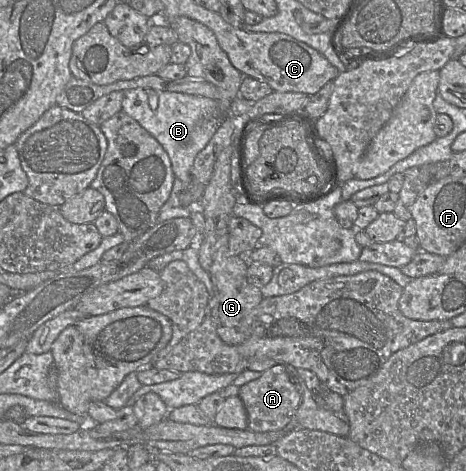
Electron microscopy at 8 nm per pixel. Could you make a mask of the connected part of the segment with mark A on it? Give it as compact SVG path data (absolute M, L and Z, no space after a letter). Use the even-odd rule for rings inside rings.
M276 365L261 372L260 377L240 386L238 397L246 409L248 429L255 432L282 430L293 420L301 403L297 374L290 374L284 366Z

